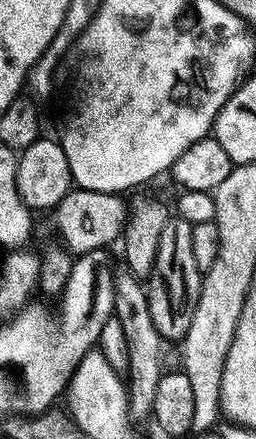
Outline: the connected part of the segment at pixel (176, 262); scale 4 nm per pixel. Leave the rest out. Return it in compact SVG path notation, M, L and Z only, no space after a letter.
M169 218L162 233L162 241L158 243L155 269L146 281L150 317L154 317L154 329L158 329L158 333L166 341L183 340L190 329L190 321L194 321L194 309L198 306L202 273L194 262L193 226L185 219Z

